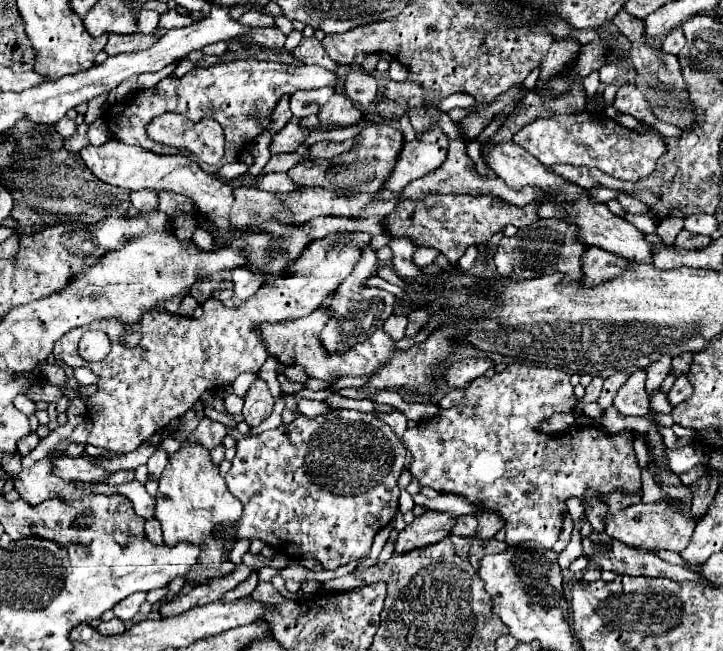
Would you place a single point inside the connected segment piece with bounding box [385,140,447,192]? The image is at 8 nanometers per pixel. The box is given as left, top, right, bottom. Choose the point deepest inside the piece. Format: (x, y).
(418, 158)

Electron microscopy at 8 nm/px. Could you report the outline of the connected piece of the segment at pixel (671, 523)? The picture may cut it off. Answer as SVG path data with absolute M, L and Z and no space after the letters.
M633 504L627 506L623 512L619 514L607 514L605 516L607 522L607 534L615 536L617 540L625 542L631 548L639 548L639 550L675 550L675 552L683 552L683 548L687 548L693 528L689 528L689 518L683 516L681 508L671 508L667 504Z

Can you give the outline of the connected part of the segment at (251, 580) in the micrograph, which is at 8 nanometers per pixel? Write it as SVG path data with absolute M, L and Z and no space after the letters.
M254 570L251 573L251 576L245 580L245 582L242 582L237 586L235 589L227 592L223 598L221 598L221 602L230 602L239 598L242 598L244 596L249 596L252 591L256 588L258 584L259 578L257 571Z

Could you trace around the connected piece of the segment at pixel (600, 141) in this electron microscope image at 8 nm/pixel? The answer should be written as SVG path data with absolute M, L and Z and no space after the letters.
M597 112L539 118L523 126L513 136L513 142L531 152L545 166L559 162L573 166L595 166L613 178L629 182L637 182L639 178L649 176L665 152L665 144L657 136L627 130L619 122Z

